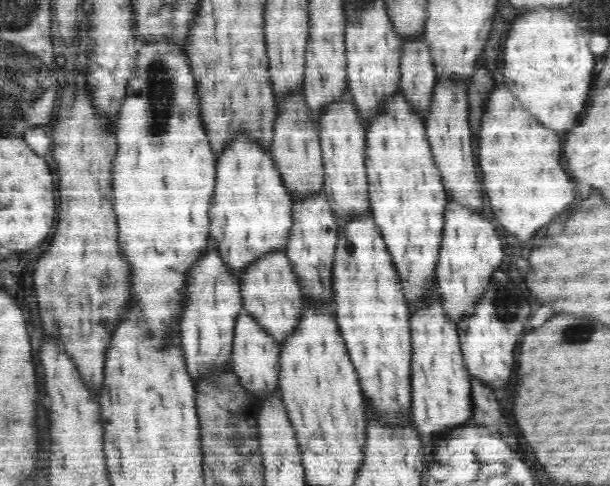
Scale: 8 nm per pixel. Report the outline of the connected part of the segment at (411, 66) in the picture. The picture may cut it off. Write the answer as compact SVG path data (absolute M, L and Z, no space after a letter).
M424 38L411 39L401 45L399 90L415 109L415 115L426 118L437 80L431 51Z

